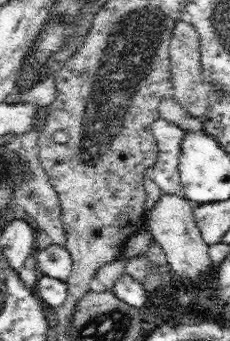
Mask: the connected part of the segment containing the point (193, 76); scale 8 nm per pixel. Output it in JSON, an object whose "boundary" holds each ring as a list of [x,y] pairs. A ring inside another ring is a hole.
{"boundary":[[[176,21],[172,40],[169,44],[169,70],[174,101],[180,103],[192,116],[205,117],[211,101],[209,91],[201,74],[200,36],[188,21]]]}

